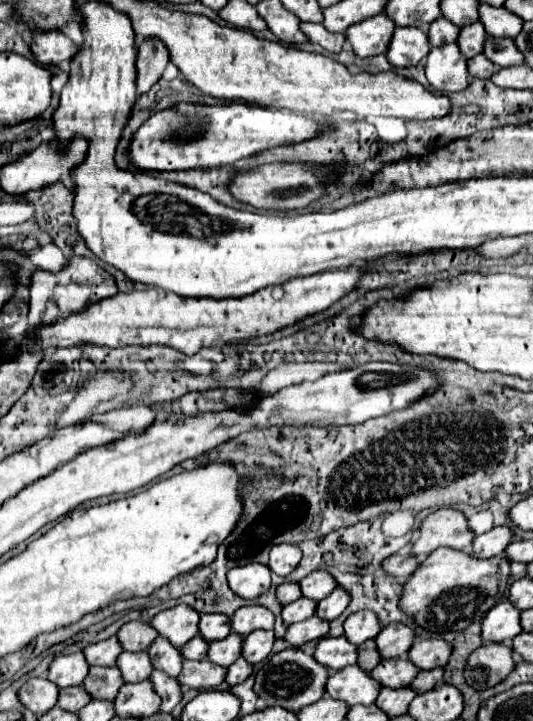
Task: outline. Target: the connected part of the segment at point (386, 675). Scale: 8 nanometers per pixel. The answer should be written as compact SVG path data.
M390 658L382 660L370 674L374 674L374 680L378 680L382 686L404 688L414 680L418 672L420 668L408 658Z

